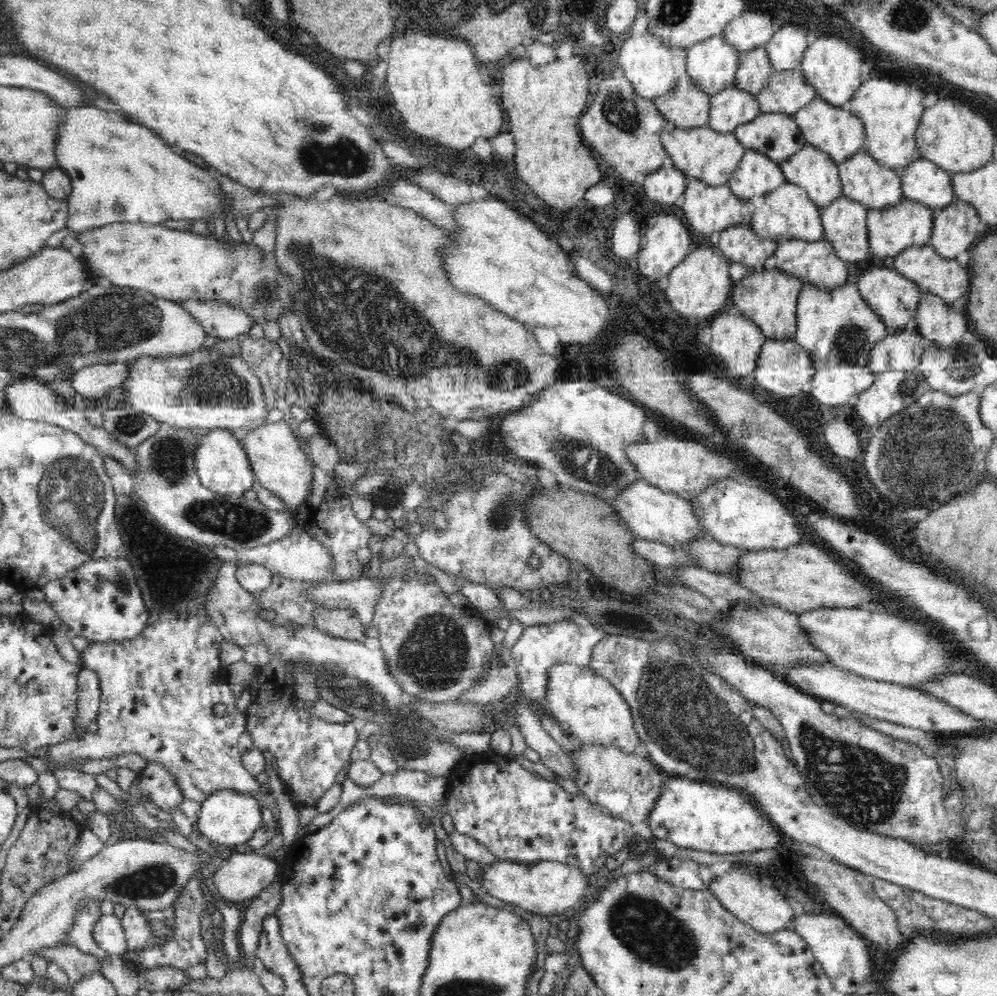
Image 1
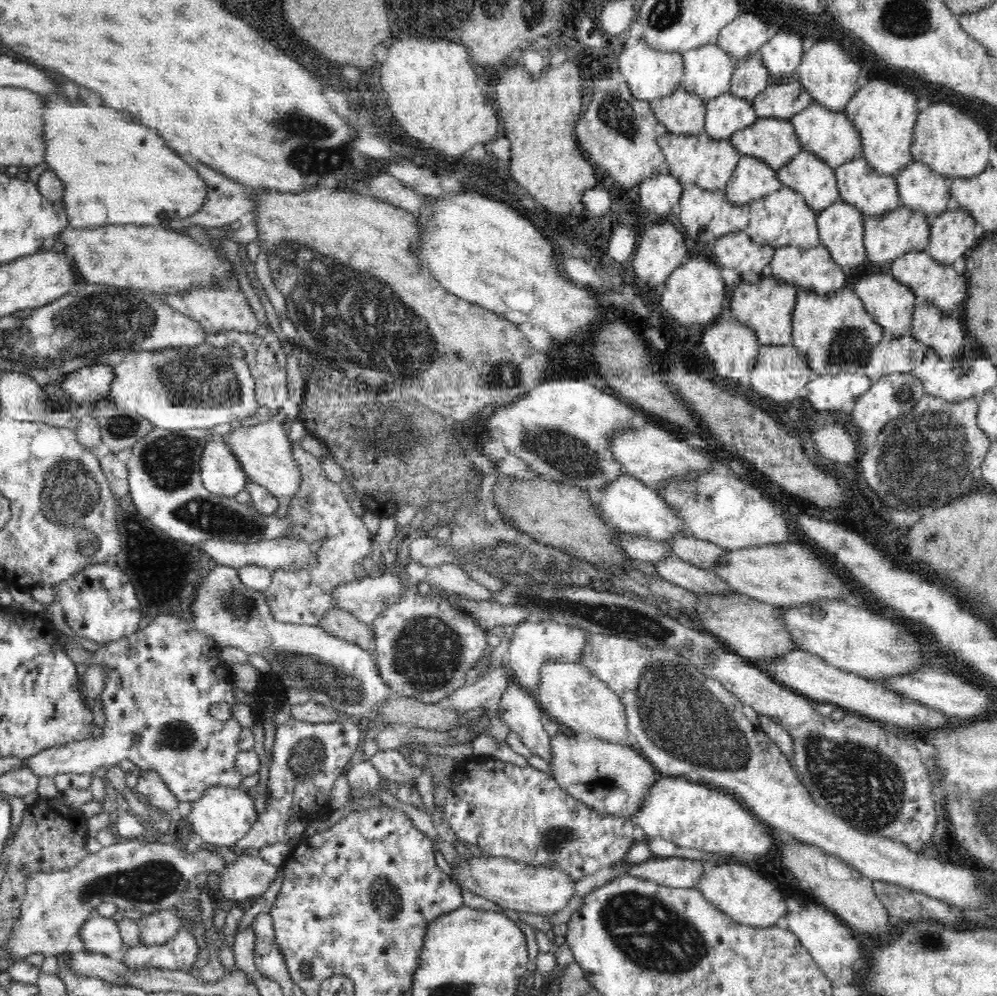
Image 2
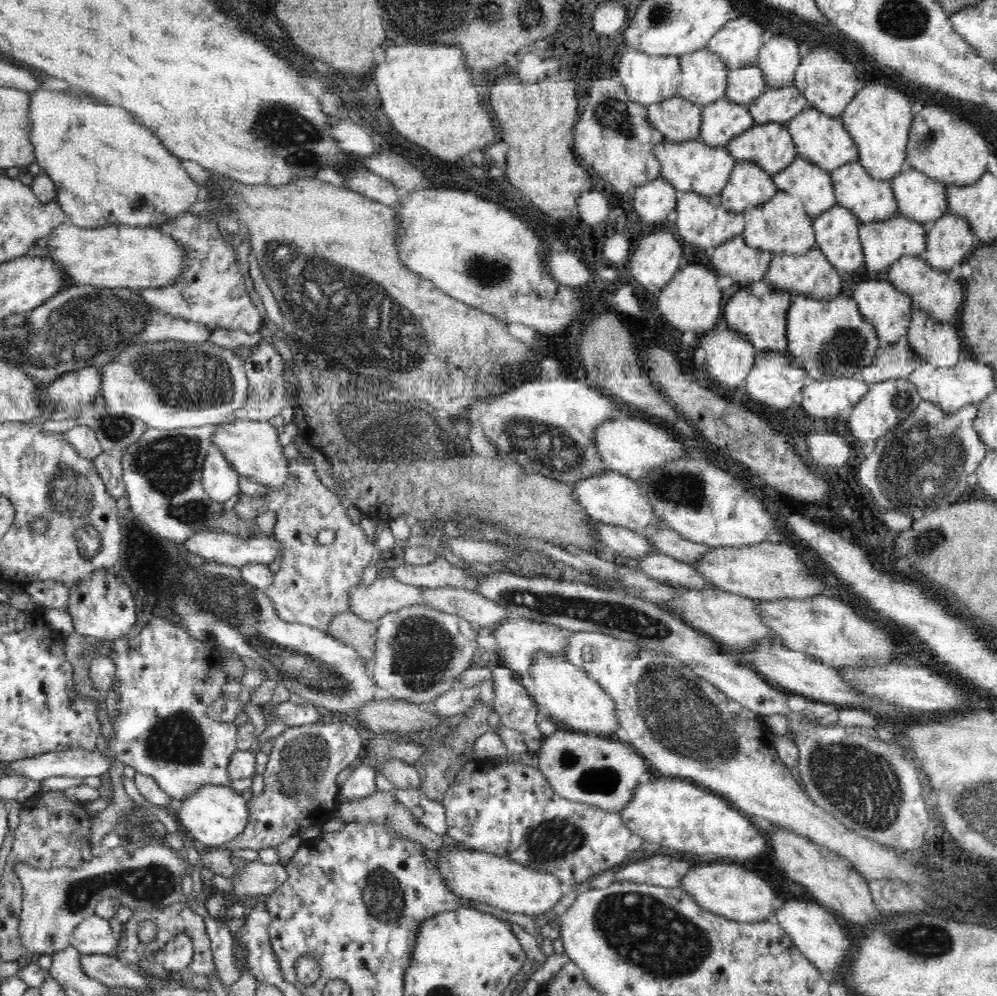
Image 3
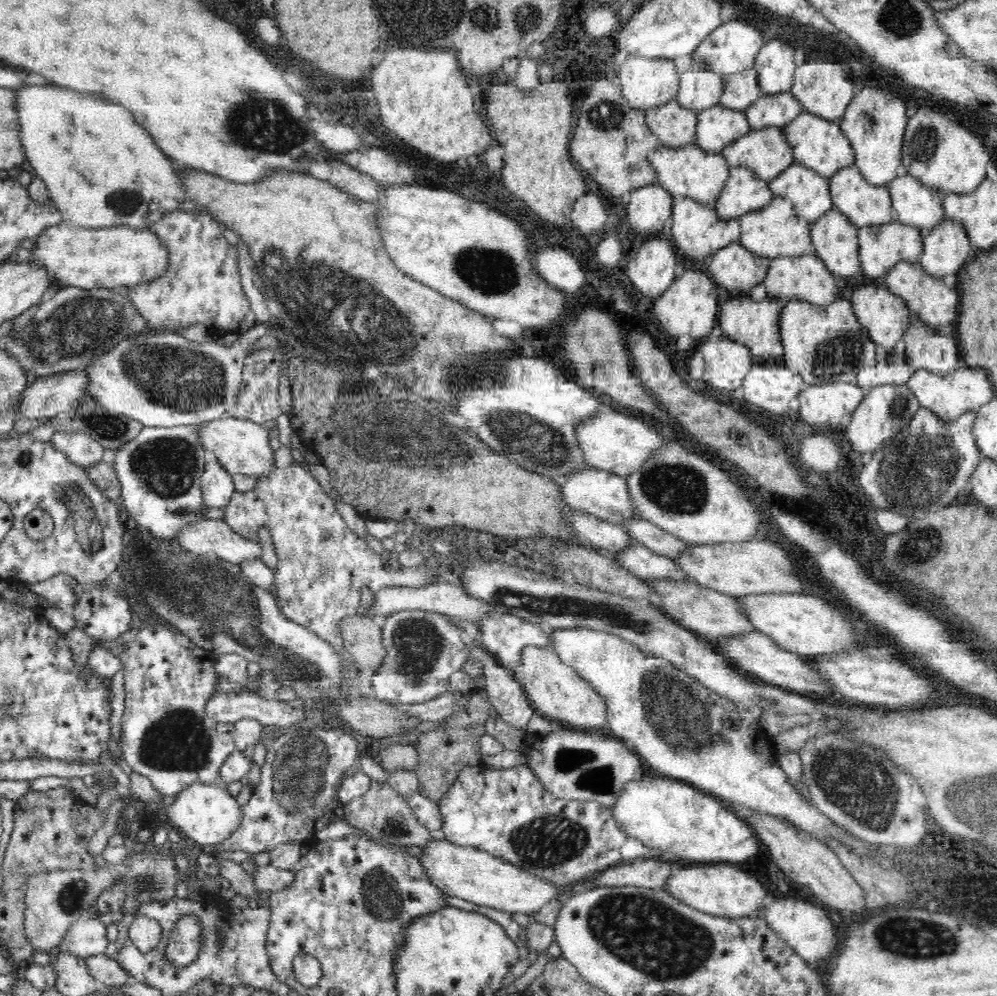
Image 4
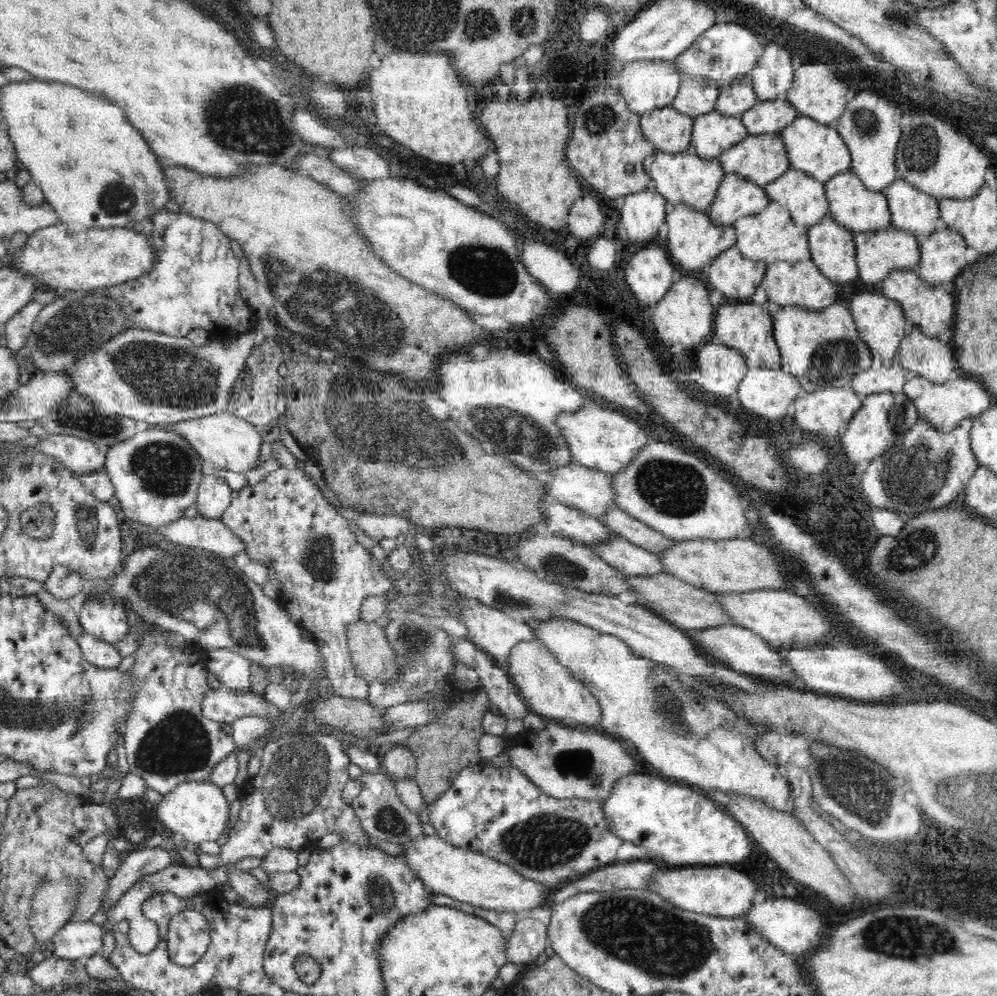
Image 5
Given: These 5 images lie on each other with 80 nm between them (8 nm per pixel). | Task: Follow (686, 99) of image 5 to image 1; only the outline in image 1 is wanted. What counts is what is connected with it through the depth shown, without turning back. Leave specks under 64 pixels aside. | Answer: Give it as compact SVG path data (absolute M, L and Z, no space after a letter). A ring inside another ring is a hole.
M723 33L711 36L702 42L692 43L687 49L687 73L698 81L704 92L712 96L733 84L741 52L738 47L726 41Z

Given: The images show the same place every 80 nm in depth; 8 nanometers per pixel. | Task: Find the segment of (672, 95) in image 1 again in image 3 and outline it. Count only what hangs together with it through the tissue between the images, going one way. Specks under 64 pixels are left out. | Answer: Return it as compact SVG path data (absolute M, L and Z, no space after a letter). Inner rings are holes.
M676 94L647 108L649 120L666 140L694 140L701 135L703 107Z

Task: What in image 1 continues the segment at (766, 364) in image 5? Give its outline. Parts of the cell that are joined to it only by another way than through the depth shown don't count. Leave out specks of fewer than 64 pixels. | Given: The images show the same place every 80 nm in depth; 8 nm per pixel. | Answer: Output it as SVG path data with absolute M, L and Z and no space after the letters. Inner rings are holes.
M755 267L749 275L737 282L732 290L733 306L740 309L754 323L758 324L766 340L780 338L794 338L798 317L796 316L800 290L804 281L778 267L766 270L765 267Z

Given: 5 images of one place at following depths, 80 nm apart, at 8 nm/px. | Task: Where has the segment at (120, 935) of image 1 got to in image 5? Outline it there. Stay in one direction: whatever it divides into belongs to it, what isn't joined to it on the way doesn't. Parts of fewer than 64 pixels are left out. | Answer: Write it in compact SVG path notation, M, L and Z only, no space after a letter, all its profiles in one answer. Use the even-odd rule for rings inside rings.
M74 919L54 936L53 953L70 961L94 956L104 946L104 933L100 924Z

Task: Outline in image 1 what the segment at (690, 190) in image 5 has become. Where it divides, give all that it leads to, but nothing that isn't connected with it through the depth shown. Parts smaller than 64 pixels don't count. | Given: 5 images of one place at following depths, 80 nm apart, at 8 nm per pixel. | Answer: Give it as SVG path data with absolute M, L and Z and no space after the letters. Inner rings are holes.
M708 126L686 129L669 127L661 135L661 140L669 154L668 163L683 170L687 176L699 177L709 185L728 183L747 151L735 133L717 132Z

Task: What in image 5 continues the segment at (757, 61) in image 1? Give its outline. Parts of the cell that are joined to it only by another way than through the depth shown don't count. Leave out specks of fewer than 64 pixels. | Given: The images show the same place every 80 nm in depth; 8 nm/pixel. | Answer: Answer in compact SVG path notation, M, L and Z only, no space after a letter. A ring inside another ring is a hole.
M749 74L736 78L732 86L722 89L715 110L725 116L742 116L759 101L752 84Z

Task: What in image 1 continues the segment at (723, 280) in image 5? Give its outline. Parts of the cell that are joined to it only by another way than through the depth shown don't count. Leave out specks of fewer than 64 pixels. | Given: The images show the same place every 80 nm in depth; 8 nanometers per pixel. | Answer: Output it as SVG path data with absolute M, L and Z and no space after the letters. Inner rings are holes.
M751 223L735 224L720 231L718 248L733 263L742 263L747 269L761 267L776 253L776 240L761 237L752 229Z

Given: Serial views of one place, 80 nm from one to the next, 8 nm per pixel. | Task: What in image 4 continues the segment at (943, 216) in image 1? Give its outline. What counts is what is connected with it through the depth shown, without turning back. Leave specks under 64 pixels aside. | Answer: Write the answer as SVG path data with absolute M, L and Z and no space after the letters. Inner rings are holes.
M945 217L924 236L923 253L919 260L922 263L922 267L930 275L945 277L955 274L959 276L964 269L965 263L969 260L968 252L970 252L970 248L973 246L964 223Z

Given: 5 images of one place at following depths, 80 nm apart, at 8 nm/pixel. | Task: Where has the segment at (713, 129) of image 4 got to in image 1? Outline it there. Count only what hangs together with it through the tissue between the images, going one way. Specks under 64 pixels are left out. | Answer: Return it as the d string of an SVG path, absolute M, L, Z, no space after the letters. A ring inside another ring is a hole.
M733 84L711 96L708 127L717 132L733 132L761 114L757 96Z

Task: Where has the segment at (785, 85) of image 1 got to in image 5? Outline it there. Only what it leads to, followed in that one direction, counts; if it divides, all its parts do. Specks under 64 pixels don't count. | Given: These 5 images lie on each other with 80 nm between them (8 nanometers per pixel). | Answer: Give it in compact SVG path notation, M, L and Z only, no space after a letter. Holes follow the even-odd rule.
M786 97L758 101L740 116L749 134L780 133L800 115Z

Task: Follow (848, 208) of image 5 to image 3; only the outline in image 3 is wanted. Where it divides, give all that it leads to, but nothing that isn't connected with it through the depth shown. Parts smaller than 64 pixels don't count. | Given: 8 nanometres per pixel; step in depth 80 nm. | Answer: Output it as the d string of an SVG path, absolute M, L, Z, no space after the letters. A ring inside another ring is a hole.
M860 160L844 164L831 172L837 204L844 205L856 213L860 224L886 220L899 212L898 201L892 188L892 179L878 180L867 172Z

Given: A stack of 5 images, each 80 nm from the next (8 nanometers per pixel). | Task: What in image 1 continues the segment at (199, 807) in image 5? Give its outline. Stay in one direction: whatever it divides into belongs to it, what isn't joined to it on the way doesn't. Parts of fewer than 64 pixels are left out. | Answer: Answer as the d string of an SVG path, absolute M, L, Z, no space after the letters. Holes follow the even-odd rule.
M229 789L213 792L204 802L197 814L197 826L202 837L214 845L234 847L237 844L246 844L252 839L262 822L262 812L256 799L244 796Z

